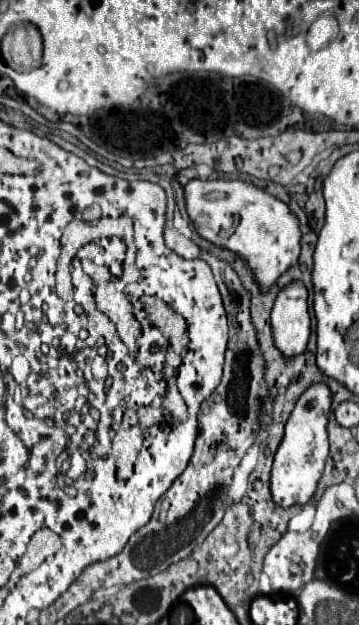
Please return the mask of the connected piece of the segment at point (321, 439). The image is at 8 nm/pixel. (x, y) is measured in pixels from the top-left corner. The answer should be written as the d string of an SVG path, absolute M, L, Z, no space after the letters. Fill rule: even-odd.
M313 383L313 387L307 387L303 391L301 399L295 403L295 409L285 425L285 437L275 453L273 471L271 471L273 501L281 507L289 507L293 503L303 505L315 493L317 481L323 473L325 459L329 453L327 423L329 423L331 401L333 401L333 393L329 391L329 385L327 383Z

